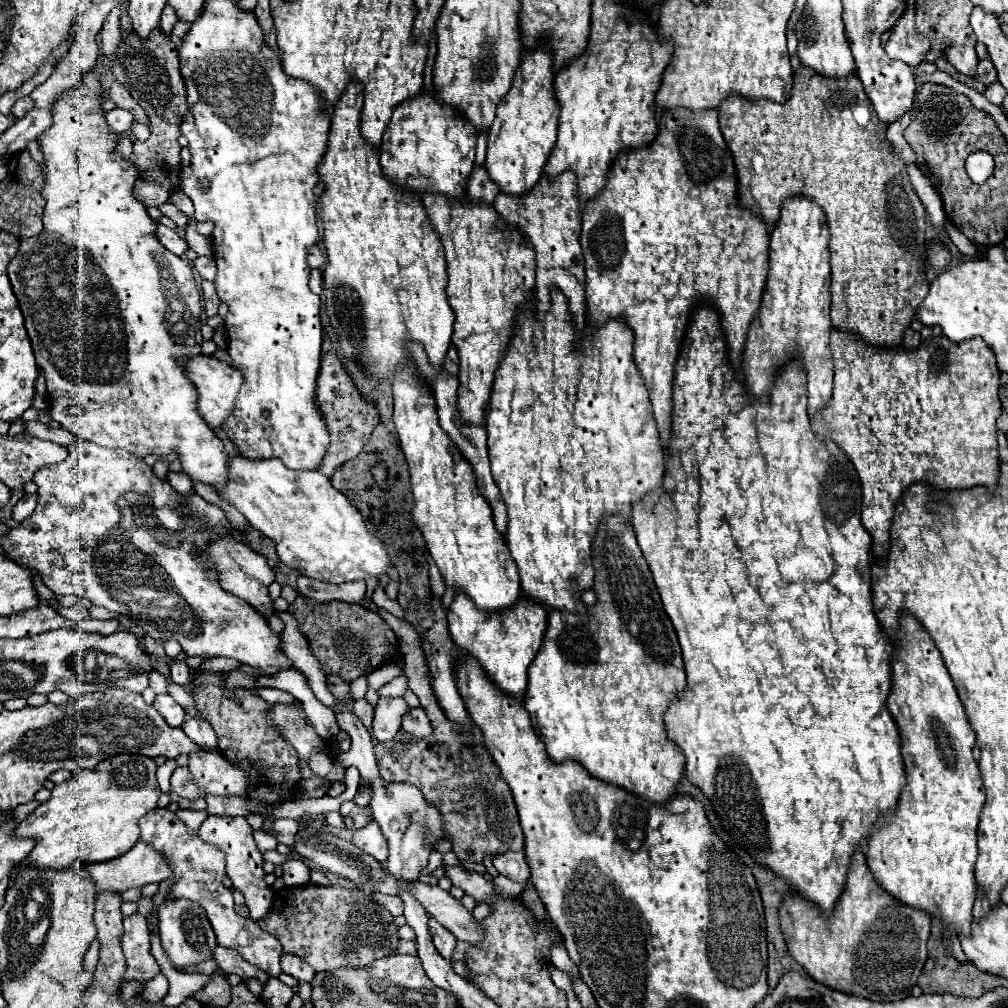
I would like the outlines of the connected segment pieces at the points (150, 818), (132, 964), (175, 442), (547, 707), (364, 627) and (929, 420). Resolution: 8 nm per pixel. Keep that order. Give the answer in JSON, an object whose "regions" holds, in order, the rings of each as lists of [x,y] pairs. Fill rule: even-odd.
{"regions":[[[[155,808],[149,814],[145,814],[139,820],[139,828],[141,828],[139,842],[153,846],[161,856],[165,856],[165,860],[171,868],[171,876],[169,876],[171,888],[167,892],[167,898],[171,898],[171,900],[187,898],[187,900],[201,904],[201,908],[205,910],[205,914],[215,930],[217,942],[221,946],[237,950],[247,962],[265,970],[269,976],[279,976],[281,974],[281,964],[279,964],[281,942],[277,938],[269,936],[265,930],[261,930],[255,920],[251,922],[249,918],[243,918],[233,910],[233,892],[231,892],[231,888],[227,888],[223,884],[223,878],[225,878],[223,852],[219,852],[211,844],[205,844],[203,840],[199,840],[197,834],[195,836],[187,834],[185,824],[177,818],[175,812],[171,812],[167,808]]],[[[133,914],[133,916],[125,918],[123,952],[125,952],[125,958],[127,958],[125,980],[147,982],[147,980],[151,980],[151,970],[159,972],[159,964],[151,956],[149,928],[147,928],[145,916]]],[[[87,72],[81,82],[77,84],[77,88],[73,88],[69,94],[65,94],[61,100],[55,102],[53,108],[53,124],[47,132],[41,134],[39,144],[41,150],[45,154],[47,160],[47,170],[45,170],[45,188],[43,188],[43,198],[45,198],[45,212],[43,212],[43,232],[39,236],[33,238],[25,238],[21,240],[21,248],[17,252],[17,256],[9,262],[7,274],[13,286],[13,292],[19,300],[19,308],[25,316],[25,328],[29,332],[31,344],[33,344],[33,352],[37,358],[37,366],[45,372],[45,380],[47,380],[47,394],[49,394],[49,402],[51,402],[51,418],[55,422],[61,424],[61,428],[69,430],[71,434],[75,434],[77,438],[85,438],[97,444],[121,444],[125,450],[133,452],[135,456],[147,456],[147,454],[155,454],[155,456],[167,456],[167,454],[175,454],[181,462],[181,472],[187,474],[191,480],[199,480],[203,484],[209,484],[213,488],[223,488],[227,484],[229,478],[229,460],[231,456],[227,454],[223,440],[205,424],[205,420],[201,420],[201,414],[197,412],[197,390],[193,386],[193,382],[187,378],[185,374],[185,364],[187,360],[195,358],[201,354],[201,298],[197,292],[197,284],[193,280],[193,272],[187,260],[171,254],[167,248],[163,248],[155,236],[155,222],[149,218],[145,206],[133,196],[133,184],[139,178],[137,168],[127,160],[115,154],[115,146],[117,146],[117,134],[113,134],[109,130],[109,126],[105,124],[103,118],[103,110],[101,110],[101,84],[97,80],[97,76],[93,72]],[[73,406],[83,406],[85,414],[83,416],[71,416],[69,410]],[[105,428],[107,434],[105,438],[101,438],[101,430]]],[[[611,516],[597,530],[593,538],[593,566],[597,604],[589,608],[591,616],[549,610],[543,646],[528,669],[527,696],[523,704],[553,762],[573,758],[585,766],[593,778],[615,784],[653,804],[665,804],[675,794],[685,762],[675,744],[667,740],[663,724],[663,714],[673,700],[681,698],[687,684],[677,634],[663,610],[633,528],[623,524],[619,516]]],[[[297,596],[293,604],[287,608],[289,614],[299,622],[301,634],[305,634],[311,652],[321,662],[325,674],[341,676],[343,680],[355,680],[359,676],[371,674],[383,662],[397,658],[397,638],[389,624],[381,620],[377,612],[369,612],[359,604],[349,604],[341,600],[317,602],[305,596]]],[[[833,328],[831,332],[831,352],[835,360],[835,382],[833,382],[833,398],[831,404],[825,406],[825,410],[817,416],[817,424],[813,430],[819,437],[827,436],[831,438],[845,456],[853,462],[857,476],[861,480],[861,490],[863,490],[863,508],[861,508],[861,522],[869,530],[873,538],[873,558],[879,560],[881,556],[889,556],[889,546],[891,546],[891,522],[895,516],[895,508],[901,502],[903,494],[907,488],[915,482],[925,482],[937,490],[967,490],[975,486],[983,486],[987,490],[995,490],[999,482],[999,454],[997,454],[997,418],[1001,416],[1001,402],[999,402],[999,368],[995,364],[995,354],[989,350],[989,346],[981,338],[971,338],[963,342],[951,342],[945,336],[937,336],[931,340],[925,340],[917,350],[905,350],[905,348],[895,348],[895,350],[885,350],[885,348],[871,348],[863,340],[847,336],[845,332]]]]}

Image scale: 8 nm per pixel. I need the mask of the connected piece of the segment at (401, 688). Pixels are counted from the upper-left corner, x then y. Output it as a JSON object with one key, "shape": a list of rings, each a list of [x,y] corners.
{"shape":[[[402,671],[401,675],[397,678],[394,678],[392,681],[390,681],[388,684],[381,687],[378,692],[380,696],[396,696],[401,697],[405,693],[405,691],[408,689],[407,679],[405,676],[403,676],[404,673]]]}

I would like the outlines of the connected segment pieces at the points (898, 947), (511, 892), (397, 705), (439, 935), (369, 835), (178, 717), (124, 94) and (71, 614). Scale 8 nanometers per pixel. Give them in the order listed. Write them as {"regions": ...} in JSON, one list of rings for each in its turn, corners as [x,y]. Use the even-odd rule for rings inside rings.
{"regions":[[[[857,850],[853,856],[845,892],[831,916],[825,916],[801,896],[789,894],[779,908],[779,918],[789,954],[805,972],[815,982],[851,996],[875,1002],[903,1000],[911,996],[911,984],[917,984],[927,960],[931,918],[921,910],[897,904],[897,900],[883,892],[865,864],[863,850]]],[[[497,876],[497,878],[493,880],[493,884],[495,884],[495,892],[501,894],[501,896],[517,896],[517,894],[521,892],[521,888],[525,886],[525,884],[511,882],[511,880],[505,878],[505,876]]],[[[379,698],[373,716],[373,736],[375,740],[391,740],[397,730],[401,730],[401,718],[409,712],[409,706],[403,698]]],[[[429,918],[428,926],[429,932],[431,932],[431,940],[433,940],[437,952],[439,952],[445,960],[451,960],[451,958],[453,958],[455,944],[457,944],[457,938],[455,938],[447,928],[443,928],[435,918]]],[[[369,820],[367,826],[353,830],[353,844],[371,856],[377,856],[379,862],[387,858],[387,844],[375,820]]],[[[157,694],[153,708],[167,720],[172,727],[181,727],[185,722],[185,710],[169,694]]],[[[113,80],[113,82],[111,82],[111,86],[109,86],[109,90],[107,90],[107,94],[109,94],[109,100],[111,100],[117,108],[129,110],[129,112],[135,116],[135,120],[145,122],[145,124],[149,122],[149,120],[147,120],[147,116],[145,116],[145,112],[143,112],[143,108],[137,104],[137,100],[129,94],[129,90],[127,90],[121,82]]],[[[55,604],[55,608],[59,610],[59,614],[61,614],[61,616],[71,618],[71,620],[75,620],[75,622],[81,622],[81,620],[91,618],[91,616],[89,616],[89,612],[87,612],[87,608],[85,608],[85,606],[81,606],[81,604],[75,604],[73,608],[63,608],[63,606]]]]}

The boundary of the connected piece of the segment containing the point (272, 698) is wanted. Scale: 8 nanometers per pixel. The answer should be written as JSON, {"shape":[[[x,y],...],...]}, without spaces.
{"shape":[[[251,688],[257,696],[261,696],[265,702],[269,702],[269,704],[275,704],[275,702],[285,702],[285,704],[291,704],[291,700],[293,700],[293,696],[291,694],[287,694],[287,692],[283,692],[283,690],[277,690],[277,688]]]}

